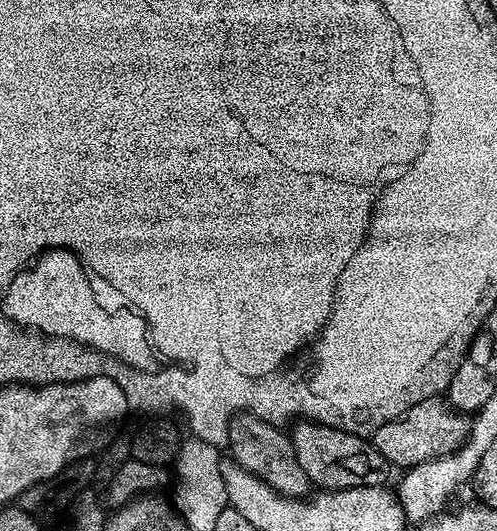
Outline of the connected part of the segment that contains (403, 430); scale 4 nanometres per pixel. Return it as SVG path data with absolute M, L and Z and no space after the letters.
M435 397L420 401L420 405L412 405L412 409L400 413L400 417L377 427L372 433L372 442L380 457L384 457L391 468L409 469L430 459L443 459L444 456L459 451L469 434L467 416Z

